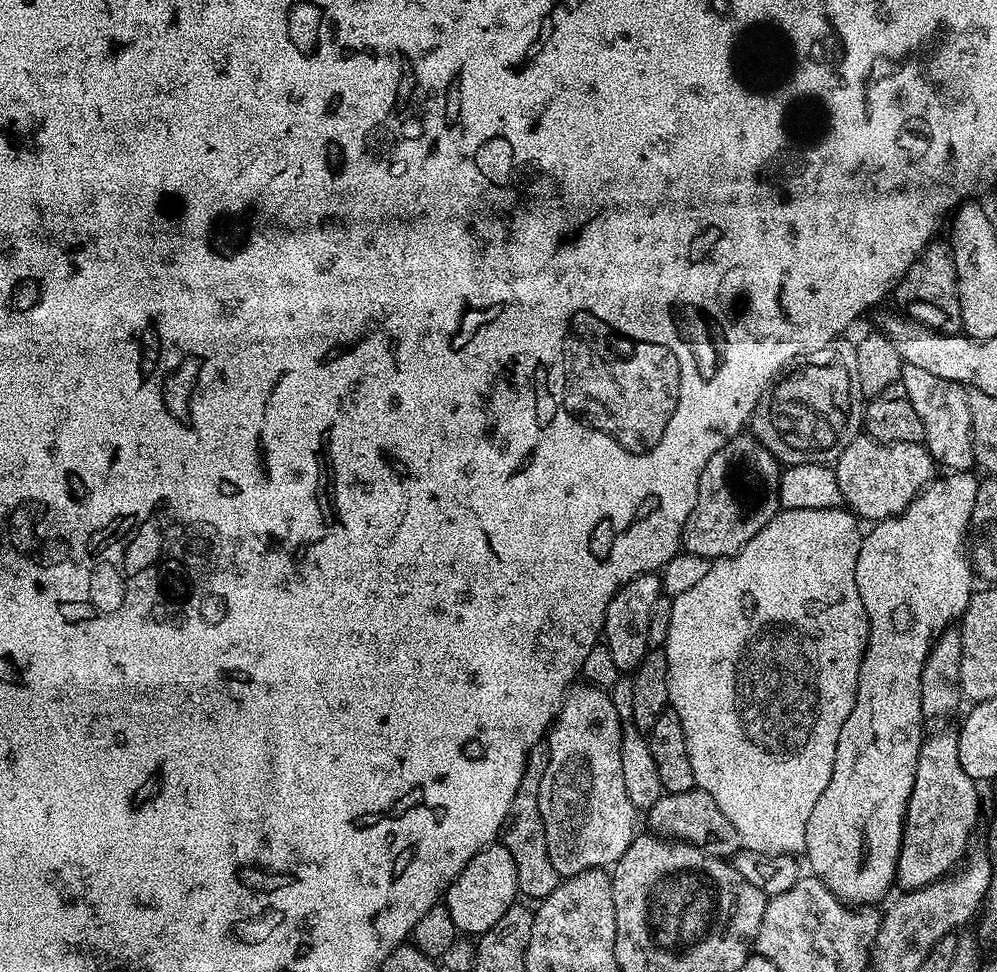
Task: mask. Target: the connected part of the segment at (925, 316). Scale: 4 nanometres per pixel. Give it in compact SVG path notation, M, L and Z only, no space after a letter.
M933 239L925 248L919 260L915 260L908 273L900 280L894 289L894 300L905 308L907 313L916 323L924 325L932 332L943 334L956 334L960 327L960 303L958 302L958 290L956 289L956 271L952 261L952 245Z

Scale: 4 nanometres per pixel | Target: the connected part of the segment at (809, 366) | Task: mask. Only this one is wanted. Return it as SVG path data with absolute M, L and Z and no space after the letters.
M837 338L822 350L806 354L799 362L789 363L783 375L773 383L766 408L767 404L768 424L776 431L776 441L770 448L785 465L835 462L842 450L846 450L846 446L862 432L866 398L859 388L856 344L848 338Z

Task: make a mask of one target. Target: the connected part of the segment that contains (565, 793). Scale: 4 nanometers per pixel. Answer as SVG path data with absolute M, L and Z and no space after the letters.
M591 686L583 687L577 687L567 693L547 733L548 765L544 768L544 777L541 778L540 788L538 787L536 792L538 806L542 810L550 862L562 878L589 872L592 868L604 870L615 865L638 835L638 809L631 804L626 783L623 781L621 743L626 731L625 725L619 718L618 710L612 705L611 695L607 691Z

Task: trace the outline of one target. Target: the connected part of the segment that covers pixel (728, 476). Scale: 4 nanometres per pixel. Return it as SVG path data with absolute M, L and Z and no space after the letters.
M736 434L731 437L706 462L702 478L698 478L698 498L694 510L684 527L683 547L701 556L703 560L715 562L721 558L736 555L754 534L758 534L781 511L780 473L781 465L777 457L767 447L764 448L749 434Z

